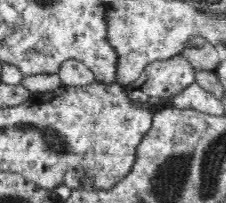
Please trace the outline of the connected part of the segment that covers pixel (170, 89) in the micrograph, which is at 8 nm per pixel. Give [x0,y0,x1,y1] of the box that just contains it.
[126,54,196,111]

